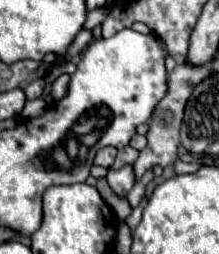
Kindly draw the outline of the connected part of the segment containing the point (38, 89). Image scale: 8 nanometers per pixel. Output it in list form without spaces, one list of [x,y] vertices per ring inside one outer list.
[[[37,79],[37,81],[33,81],[33,83],[29,83],[29,85],[25,87],[25,95],[27,95],[27,99],[43,97],[43,93],[45,93],[45,81],[43,81],[43,79]]]

